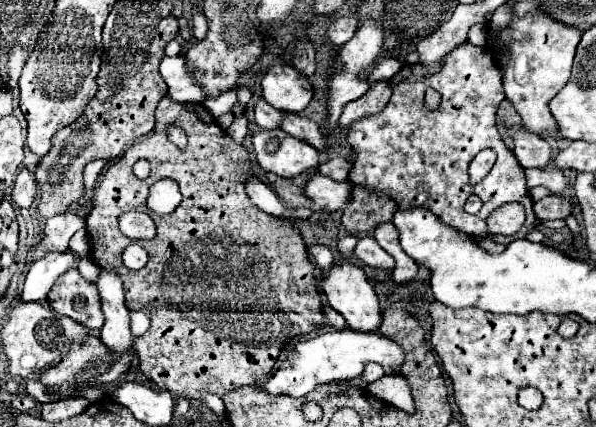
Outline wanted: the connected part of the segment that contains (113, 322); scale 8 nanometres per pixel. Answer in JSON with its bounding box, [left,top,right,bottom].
[97,269,133,353]

